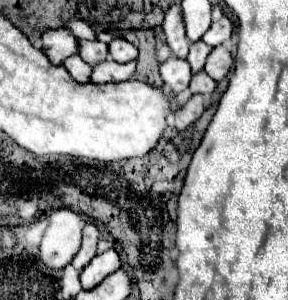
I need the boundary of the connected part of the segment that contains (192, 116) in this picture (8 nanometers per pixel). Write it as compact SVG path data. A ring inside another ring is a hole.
M193 95L177 113L175 113L175 127L179 131L187 129L193 125L205 111L205 97L203 95Z

